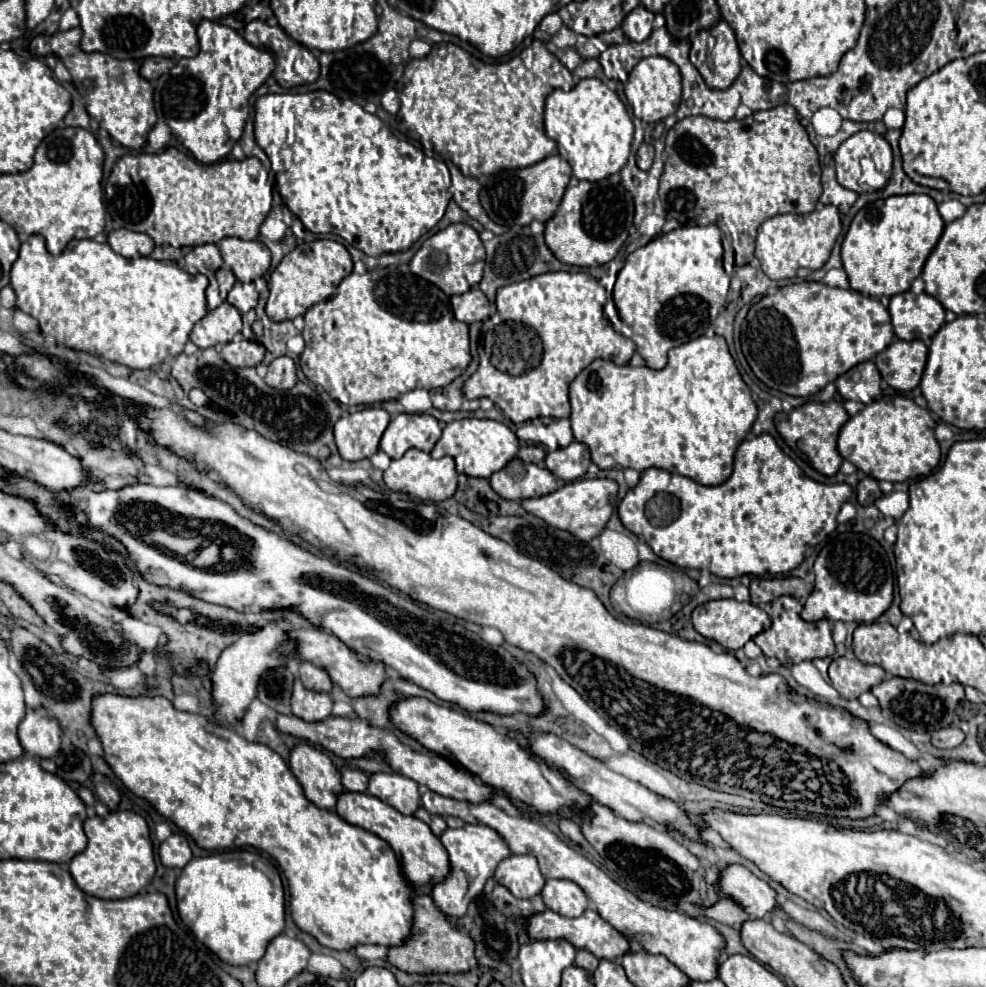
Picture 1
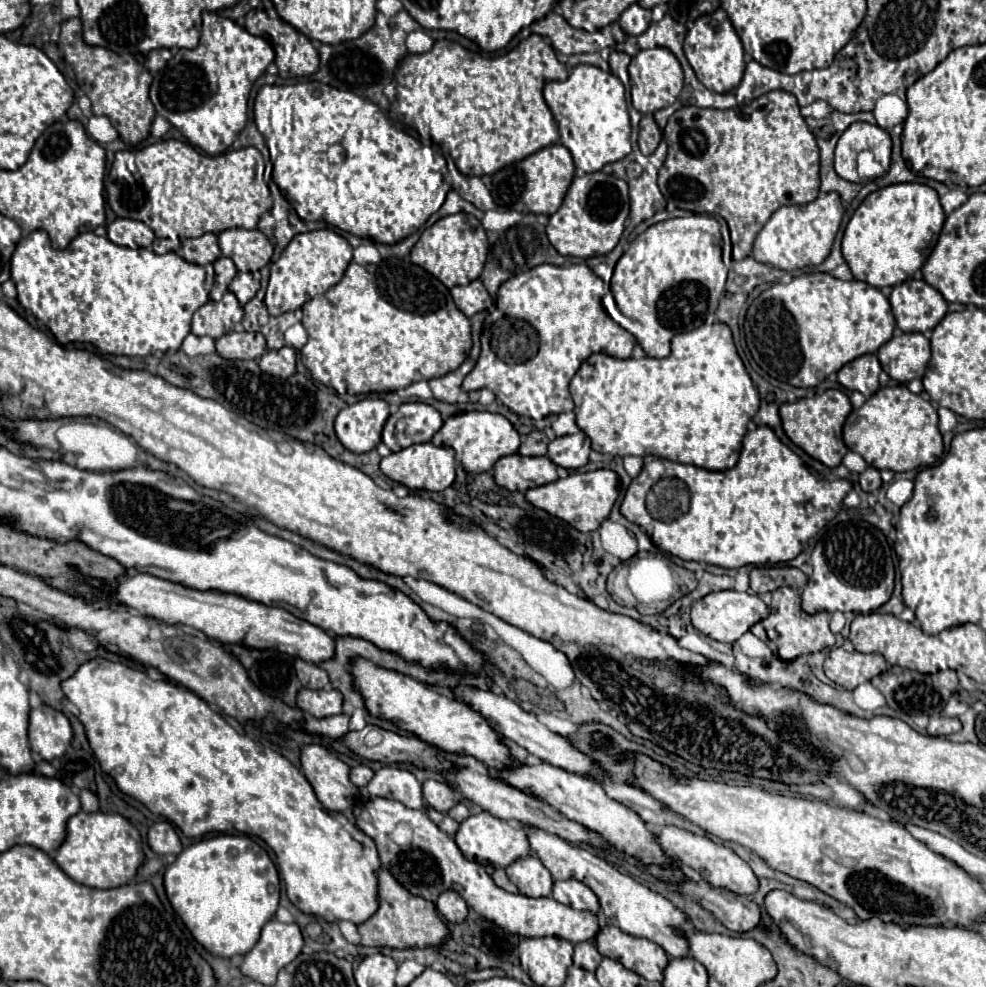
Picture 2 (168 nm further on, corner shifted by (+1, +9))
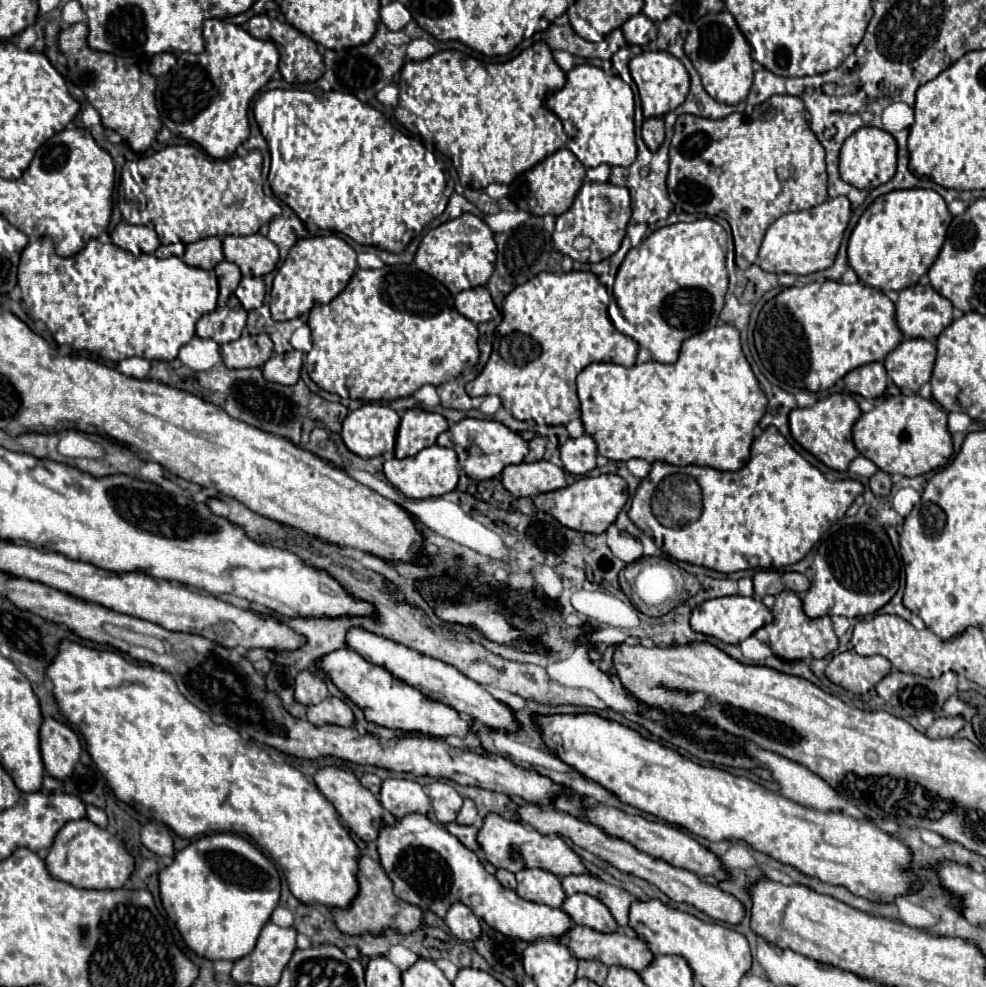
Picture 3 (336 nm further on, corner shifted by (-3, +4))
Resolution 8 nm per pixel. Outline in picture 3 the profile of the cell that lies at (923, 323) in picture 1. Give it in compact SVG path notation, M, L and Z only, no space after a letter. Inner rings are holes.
M914 285L898 295L896 319L906 337L936 339L952 323L952 303L930 285Z

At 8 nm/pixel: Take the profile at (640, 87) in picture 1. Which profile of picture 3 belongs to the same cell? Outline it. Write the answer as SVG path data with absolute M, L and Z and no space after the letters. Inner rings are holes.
M642 51L640 55L636 55L630 61L630 73L638 87L642 111L644 111L646 119L662 117L668 111L674 111L678 105L684 103L684 99L688 95L688 87L690 87L688 71L678 59L674 59L674 55L670 55L666 51Z

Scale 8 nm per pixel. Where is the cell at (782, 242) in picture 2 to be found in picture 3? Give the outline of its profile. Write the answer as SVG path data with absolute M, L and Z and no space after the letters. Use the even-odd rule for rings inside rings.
M846 197L828 199L806 211L786 213L768 227L756 263L764 271L776 274L810 275L828 269L834 263L848 221L850 221L850 201Z

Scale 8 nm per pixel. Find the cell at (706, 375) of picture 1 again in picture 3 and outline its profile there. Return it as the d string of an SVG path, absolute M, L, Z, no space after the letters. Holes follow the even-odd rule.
M718 325L718 327L712 327L712 329L704 331L704 333L688 337L682 343L678 361L672 363L672 365L664 365L664 363L658 363L658 361L648 361L648 363L642 363L642 365L634 365L634 367L622 367L622 365L616 365L616 363L590 363L578 375L578 397L580 397L580 405L582 405L582 423L584 423L586 435L590 435L596 441L598 453L604 455L606 459L610 459L610 461L628 461L628 459L636 457L636 459L644 459L648 463L666 461L666 463L680 465L680 467L700 465L700 467L712 467L712 469L718 469L718 471L738 471L740 467L744 467L748 463L750 445L752 445L752 439L754 439L752 431L758 425L758 421L764 417L764 411L766 411L766 405L768 405L768 399L762 393L762 389L760 389L760 385L758 385L758 381L756 381L744 353L742 353L740 333L732 325Z

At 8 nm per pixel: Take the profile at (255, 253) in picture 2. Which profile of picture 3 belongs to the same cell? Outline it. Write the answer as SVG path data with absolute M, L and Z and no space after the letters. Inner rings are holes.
M260 233L248 237L228 235L224 237L222 249L226 261L236 263L244 277L262 277L278 263L278 247Z

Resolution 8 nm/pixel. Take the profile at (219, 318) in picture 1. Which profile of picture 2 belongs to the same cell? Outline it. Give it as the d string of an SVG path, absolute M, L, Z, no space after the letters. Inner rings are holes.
M226 292L220 302L206 302L194 312L192 332L198 336L220 338L234 330L234 326L242 320L244 312L240 302L232 292Z

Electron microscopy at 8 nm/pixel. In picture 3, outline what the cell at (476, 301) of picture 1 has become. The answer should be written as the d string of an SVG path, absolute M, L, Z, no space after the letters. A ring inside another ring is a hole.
M474 287L474 289L466 289L466 291L458 293L454 305L456 305L458 313L468 317L476 325L482 321L496 319L500 315L490 297L490 291L486 287Z

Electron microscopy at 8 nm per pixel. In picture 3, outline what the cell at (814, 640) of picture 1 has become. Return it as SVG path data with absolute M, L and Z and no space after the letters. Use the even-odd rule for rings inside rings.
M782 591L775 596L775 605L772 609L774 621L758 629L754 635L766 643L776 657L784 661L798 661L798 659L822 659L838 649L838 637L832 629L832 621L828 615L810 619L802 611L802 601L794 591Z

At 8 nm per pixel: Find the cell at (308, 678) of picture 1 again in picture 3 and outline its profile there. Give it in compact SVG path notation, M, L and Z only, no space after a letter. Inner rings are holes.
M300 671L296 677L296 701L302 705L314 705L328 697L328 689L324 679L320 679L312 671Z

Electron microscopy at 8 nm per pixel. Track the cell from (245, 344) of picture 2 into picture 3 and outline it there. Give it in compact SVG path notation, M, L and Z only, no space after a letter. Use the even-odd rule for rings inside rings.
M244 335L234 343L220 347L224 365L230 369L262 367L272 357L272 339L268 335Z

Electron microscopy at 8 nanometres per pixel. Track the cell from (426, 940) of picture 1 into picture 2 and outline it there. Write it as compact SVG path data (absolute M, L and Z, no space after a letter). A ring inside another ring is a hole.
M378 868L378 910L362 924L358 924L360 944L362 946L390 946L390 948L424 948L438 946L444 938L448 938L446 922L438 916L432 902L424 898L412 896L406 888L402 888L396 878L386 870Z

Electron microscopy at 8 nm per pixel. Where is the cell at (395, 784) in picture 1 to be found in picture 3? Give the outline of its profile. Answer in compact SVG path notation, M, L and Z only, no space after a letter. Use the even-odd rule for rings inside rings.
M386 779L386 781L382 781L378 801L396 819L400 819L408 813L426 815L428 807L430 807L428 795L424 793L422 785L412 779Z

